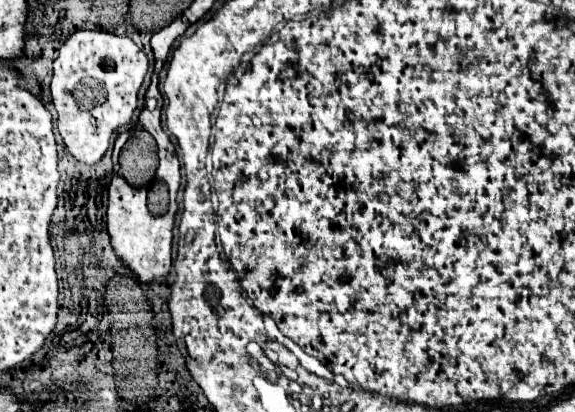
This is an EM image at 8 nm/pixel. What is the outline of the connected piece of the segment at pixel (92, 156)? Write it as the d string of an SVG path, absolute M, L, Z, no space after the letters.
M78 29L60 47L60 55L54 61L50 91L58 111L58 131L66 149L78 161L94 165L102 159L110 145L110 137L130 121L146 71L148 57L130 37Z

